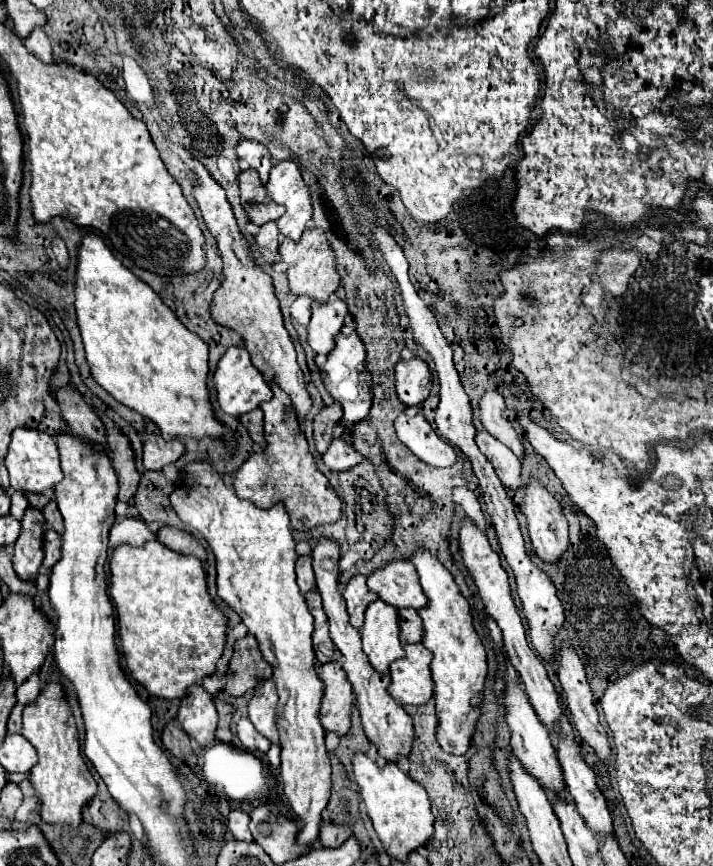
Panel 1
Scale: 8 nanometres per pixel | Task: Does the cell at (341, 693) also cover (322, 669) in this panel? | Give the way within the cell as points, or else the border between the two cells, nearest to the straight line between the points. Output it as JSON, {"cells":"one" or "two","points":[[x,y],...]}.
{"cells":"one","points":[[336,682]]}

